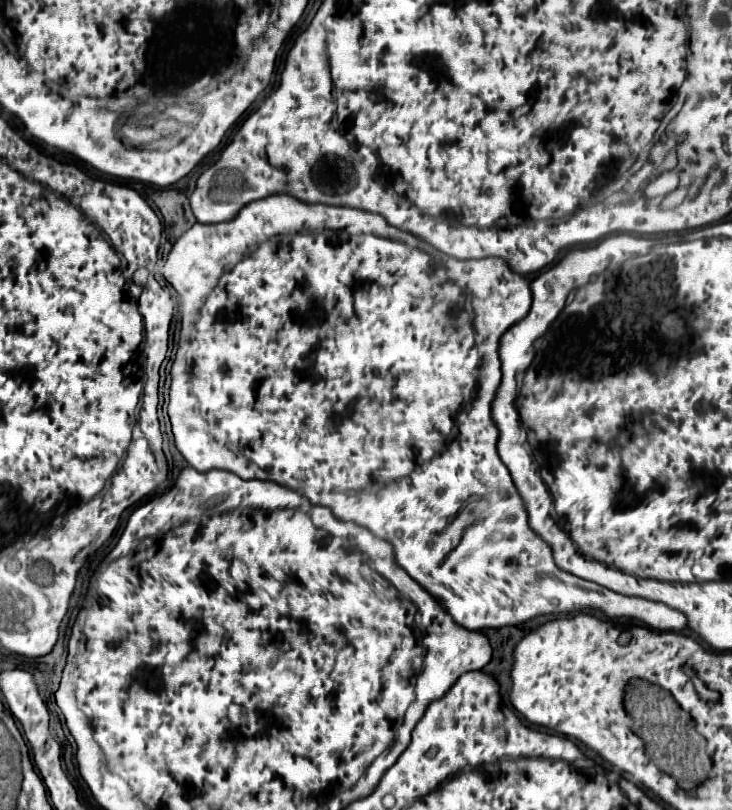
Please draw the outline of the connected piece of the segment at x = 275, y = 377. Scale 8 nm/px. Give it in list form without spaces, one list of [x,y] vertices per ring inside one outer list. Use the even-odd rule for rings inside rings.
[[[271,195],[271,197],[267,197],[267,199],[261,199],[261,201],[253,201],[253,203],[249,203],[249,205],[247,205],[247,207],[243,207],[243,209],[241,209],[241,211],[239,211],[239,215],[237,215],[237,217],[235,217],[235,219],[233,219],[233,221],[227,221],[227,223],[217,223],[217,225],[201,225],[201,223],[195,223],[195,225],[193,225],[193,227],[191,227],[191,229],[189,229],[189,231],[187,231],[187,233],[185,233],[185,235],[183,235],[183,237],[179,237],[179,239],[177,239],[177,241],[175,241],[175,245],[173,245],[173,249],[171,249],[171,253],[169,253],[169,254],[168,254],[168,256],[167,256],[167,261],[165,261],[165,265],[163,265],[163,277],[165,277],[165,279],[167,279],[167,281],[169,281],[169,283],[171,283],[171,285],[173,285],[173,289],[175,289],[175,291],[177,291],[177,295],[179,295],[179,301],[181,301],[181,315],[182,315],[182,316],[181,316],[181,323],[180,323],[180,341],[179,341],[179,343],[178,343],[178,345],[179,345],[179,347],[178,347],[178,350],[177,350],[177,353],[176,353],[176,355],[175,355],[175,359],[174,359],[174,361],[173,361],[173,364],[172,364],[172,367],[171,367],[171,375],[173,375],[173,383],[171,383],[171,393],[169,393],[169,397],[171,397],[171,399],[169,399],[169,417],[171,417],[171,425],[173,425],[173,435],[175,435],[175,445],[177,445],[177,449],[179,449],[179,451],[181,451],[181,455],[183,455],[183,457],[185,457],[185,459],[187,459],[187,463],[189,463],[189,465],[191,465],[191,467],[195,467],[195,469],[197,469],[197,471],[209,471],[209,469],[225,469],[225,471],[231,471],[231,473],[235,473],[235,475],[239,475],[239,477],[241,477],[241,479],[271,479],[271,481],[275,481],[275,483],[279,483],[279,485],[285,485],[285,487],[291,487],[291,489],[297,489],[297,491],[301,491],[301,494],[302,494],[302,495],[304,495],[304,496],[305,496],[305,497],[306,497],[306,498],[307,498],[307,499],[308,499],[308,500],[309,500],[309,501],[310,501],[310,503],[311,503],[311,504],[313,504],[313,505],[322,505],[322,506],[326,506],[326,507],[329,507],[329,508],[330,508],[330,509],[331,509],[331,510],[332,510],[332,512],[333,512],[333,514],[334,514],[334,515],[335,515],[335,516],[336,516],[336,517],[339,517],[339,519],[343,519],[343,521],[353,521],[353,523],[357,523],[357,525],[361,525],[361,527],[367,527],[367,529],[369,529],[369,531],[371,531],[371,533],[375,533],[375,535],[379,535],[379,537],[381,537],[381,539],[385,539],[385,541],[389,541],[389,543],[391,543],[391,545],[393,545],[393,549],[395,549],[395,559],[397,559],[397,563],[399,563],[399,565],[401,565],[401,567],[403,567],[403,569],[405,569],[405,571],[407,571],[407,573],[409,573],[409,575],[411,575],[411,577],[413,577],[413,579],[415,579],[415,581],[417,581],[417,583],[419,583],[419,585],[423,585],[423,587],[425,587],[425,589],[427,589],[427,591],[429,591],[429,593],[433,593],[433,597],[437,597],[437,599],[439,599],[439,601],[441,601],[441,605],[443,605],[443,607],[445,607],[445,609],[447,609],[447,613],[449,613],[449,615],[451,615],[451,617],[453,617],[453,619],[455,619],[455,621],[457,621],[457,623],[459,623],[459,625],[463,625],[463,627],[465,627],[465,629],[489,629],[489,627],[505,627],[505,625],[521,625],[521,623],[525,623],[525,621],[529,621],[529,619],[533,619],[533,617],[539,617],[539,615],[551,615],[551,613],[571,613],[571,611],[585,611],[585,609],[597,609],[597,611],[601,611],[601,613],[603,613],[603,615],[605,615],[605,617],[609,617],[609,619],[619,619],[619,617],[629,617],[629,619],[637,619],[637,621],[643,621],[643,623],[645,623],[645,625],[647,625],[647,627],[651,627],[651,629],[657,629],[657,631],[681,631],[681,629],[683,629],[683,627],[685,627],[685,615],[681,615],[681,613],[679,613],[679,611],[675,611],[675,609],[671,609],[671,607],[667,607],[667,605],[663,605],[663,603],[655,603],[655,601],[647,601],[647,599],[641,599],[641,597],[625,597],[625,595],[619,595],[619,593],[615,593],[615,591],[609,591],[609,589],[605,589],[605,587],[601,587],[601,585],[597,585],[597,583],[591,583],[591,581],[585,581],[585,579],[581,579],[581,577],[575,577],[575,575],[571,575],[571,573],[565,573],[565,571],[561,571],[561,569],[559,569],[559,567],[557,567],[557,565],[555,565],[555,561],[553,561],[553,557],[551,557],[551,551],[549,551],[549,545],[547,545],[547,543],[545,543],[545,541],[543,541],[543,539],[541,539],[541,537],[537,537],[537,535],[535,535],[535,533],[533,533],[533,531],[531,531],[531,529],[529,529],[529,525],[527,525],[527,513],[525,513],[525,507],[523,507],[523,501],[521,501],[521,497],[519,497],[519,495],[517,495],[517,489],[515,489],[515,485],[513,485],[513,481],[511,481],[511,475],[509,475],[509,471],[507,471],[507,467],[505,467],[505,465],[503,465],[503,461],[501,461],[501,459],[499,459],[499,455],[497,455],[497,435],[499,435],[499,433],[497,433],[497,429],[495,429],[495,423],[493,423],[493,419],[491,419],[491,401],[493,401],[493,397],[495,397],[495,391],[497,391],[497,387],[499,387],[499,381],[501,381],[501,363],[499,363],[499,353],[498,353],[498,349],[499,349],[499,339],[501,339],[501,335],[503,335],[503,333],[505,333],[505,331],[507,331],[507,329],[509,329],[509,327],[513,327],[513,325],[515,325],[515,323],[517,323],[517,321],[521,321],[521,319],[523,319],[523,317],[525,317],[525,315],[527,315],[527,313],[529,313],[529,307],[531,307],[531,291],[529,291],[529,281],[527,281],[527,279],[525,279],[525,277],[519,277],[519,275],[517,275],[517,273],[513,273],[513,271],[511,271],[511,269],[509,269],[509,267],[507,267],[507,263],[505,263],[505,261],[503,261],[503,259],[497,259],[497,257],[485,257],[485,259],[471,259],[471,261],[459,261],[459,259],[453,259],[453,257],[447,257],[447,255],[443,255],[443,254],[440,254],[440,253],[438,253],[438,252],[439,252],[439,251],[437,251],[437,250],[436,250],[436,249],[434,249],[434,248],[433,248],[433,247],[427,247],[427,245],[425,245],[425,242],[424,242],[424,241],[422,241],[422,240],[421,240],[421,239],[419,239],[419,238],[417,238],[417,237],[413,237],[413,235],[409,235],[409,233],[405,233],[405,231],[399,231],[399,229],[395,229],[395,227],[391,227],[391,225],[389,225],[389,223],[387,223],[387,221],[385,221],[385,219],[383,219],[383,217],[379,217],[379,215],[373,215],[373,213],[365,213],[365,211],[359,211],[359,209],[347,209],[347,207],[331,207],[331,205],[309,205],[309,203],[303,203],[303,201],[299,201],[299,199],[295,199],[295,197],[285,197],[285,195]],[[427,253],[431,253],[431,255],[437,255],[437,256],[441,256],[441,261],[443,261],[443,265],[445,265],[445,269],[447,269],[447,275],[449,275],[449,277],[453,277],[453,281],[455,281],[455,283],[461,283],[461,281],[465,281],[465,285],[467,285],[467,291],[469,291],[469,293],[471,293],[471,307],[473,307],[473,313],[475,313],[475,319],[473,319],[473,327],[471,327],[471,323],[465,323],[465,319],[463,319],[463,317],[465,317],[465,315],[463,315],[463,291],[459,291],[459,287],[457,287],[457,285],[455,285],[455,283],[453,283],[453,281],[449,281],[449,279],[447,279],[447,275],[445,275],[445,273],[443,273],[443,269],[441,269],[441,271],[437,271],[437,269],[435,269],[435,267],[433,267],[433,265],[439,265],[439,263],[441,263],[441,261],[433,261],[433,263],[431,263],[431,257],[429,257],[429,255],[427,255]],[[223,265],[225,265],[225,267],[227,267],[227,265],[231,265],[231,269],[229,269],[229,271],[227,271],[227,273],[223,273],[223,275],[221,275],[221,271],[223,271]],[[395,457],[397,457],[397,459],[403,459],[403,457],[411,457],[411,461],[413,461],[413,463],[421,463],[421,461],[425,461],[425,465],[415,465],[415,467],[413,467],[413,471],[411,471],[411,473],[409,473],[409,475],[407,475],[407,477],[404,477],[404,473],[403,473],[403,475],[401,475],[401,477],[397,477],[397,479],[393,479],[393,481],[383,481],[383,477],[379,477],[379,471],[381,471],[381,469],[383,469],[383,467],[385,467],[385,461],[387,461],[387,459],[395,459]],[[499,519],[501,519],[501,521],[505,521],[505,523],[507,523],[507,525],[509,525],[509,535],[507,535],[507,537],[503,537],[503,543],[501,543],[501,545],[491,545],[491,543],[485,543],[485,545],[483,545],[483,547],[487,547],[487,549],[485,549],[485,551],[469,551],[469,553],[463,553],[463,559],[461,559],[461,555],[459,555],[459,551],[457,551],[457,543],[459,543],[459,539],[461,539],[461,535],[459,535],[459,533],[463,533],[463,531],[465,531],[465,527],[467,527],[467,525],[471,525],[471,523],[475,523],[475,521],[477,521],[477,523],[483,523],[483,521],[499,521]]]

